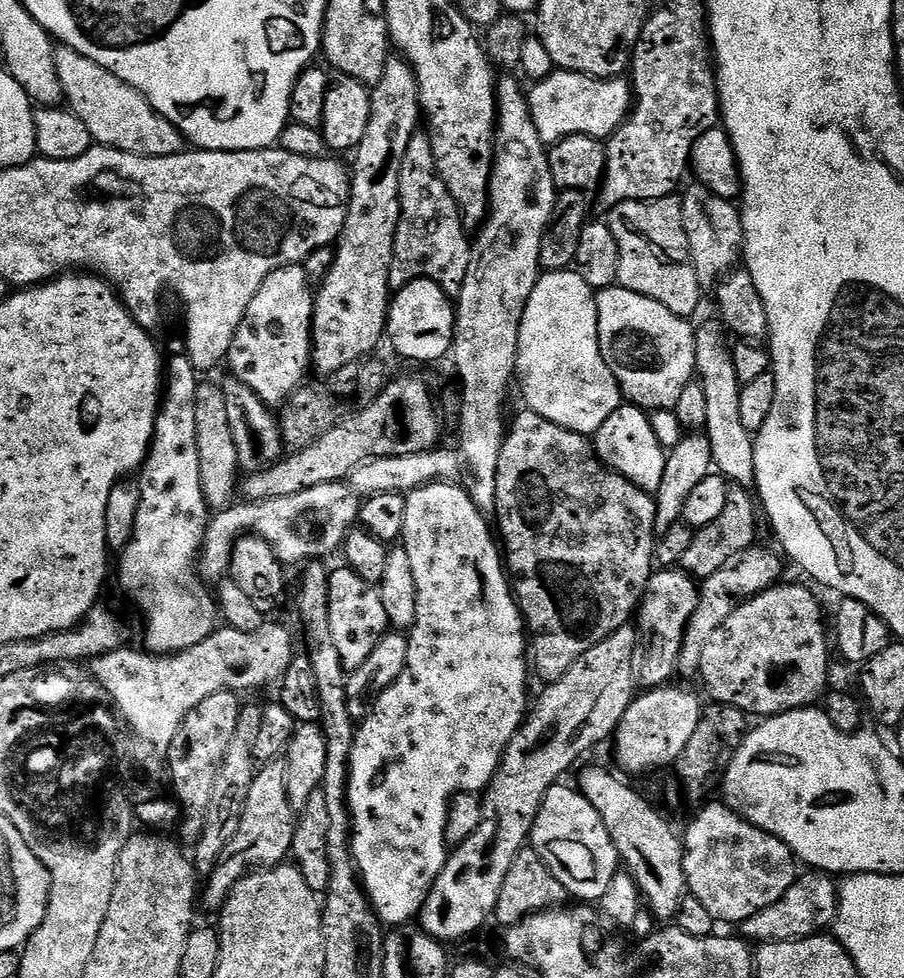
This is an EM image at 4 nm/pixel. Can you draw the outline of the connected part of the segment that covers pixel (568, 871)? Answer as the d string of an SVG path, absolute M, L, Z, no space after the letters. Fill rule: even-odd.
M563 783L551 787L544 795L532 827L530 846L562 882L569 895L586 904L597 903L606 894L607 887L620 868L616 847L598 812L575 787L570 788Z

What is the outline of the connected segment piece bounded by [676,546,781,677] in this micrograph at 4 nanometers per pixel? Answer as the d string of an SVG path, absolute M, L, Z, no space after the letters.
M753 546L749 548L747 552L743 552L722 570L710 574L699 585L700 601L686 626L686 634L682 638L682 650L676 663L681 677L683 675L695 677L699 673L702 650L706 650L706 642L710 642L714 630L718 630L718 626L722 626L722 622L726 622L726 618L730 618L730 614L734 614L738 605L745 604L747 600L760 595L767 588L775 588L781 579L781 557L779 555L776 557L768 548L760 547Z

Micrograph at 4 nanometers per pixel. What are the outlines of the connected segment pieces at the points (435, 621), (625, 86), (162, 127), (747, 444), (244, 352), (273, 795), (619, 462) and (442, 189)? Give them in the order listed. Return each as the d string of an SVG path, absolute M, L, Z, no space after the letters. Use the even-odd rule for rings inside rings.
M427 484L425 488L419 488L414 492L407 493L406 496L406 522L404 523L404 534L402 537L402 547L406 550L406 554L410 554L410 570L414 570L414 586L416 587L416 594L418 596L418 612L416 614L416 621L414 626L410 629L408 636L408 665L406 670L402 670L402 674L394 681L386 691L380 693L371 701L370 711L363 720L359 721L356 737L354 738L354 746L350 754L350 770L348 771L348 814L350 817L350 835L352 838L352 860L356 864L356 871L360 874L360 885L364 887L364 894L367 896L372 913L380 921L381 925L387 926L389 929L400 930L408 924L417 919L420 910L426 898L428 891L434 886L434 882L438 878L438 874L444 868L444 863L448 861L450 855L449 849L444 842L444 830L446 828L446 818L448 817L448 806L452 803L454 796L459 796L462 792L470 792L473 794L480 794L487 789L489 782L494 778L496 769L500 767L500 759L504 757L504 751L508 749L508 744L514 738L514 734L520 731L521 724L526 719L526 713L530 708L530 696L528 700L528 672L530 676L530 644L526 639L526 625L523 616L520 615L520 605L516 603L515 595L510 587L509 577L506 575L505 565L502 563L501 549L492 542L491 536L488 534L483 513L473 503L471 495L467 491L464 492L460 486L455 484Z
M553 70L527 89L528 110L534 130L544 145L557 144L571 136L589 136L601 142L614 135L632 110L632 85L627 79L596 80L586 74Z
M86 59L76 63L77 76L65 75L62 78L63 99L67 109L85 123L97 145L138 157L172 157L183 151L186 142L180 131L156 114L142 93L97 63L90 63Z
M718 318L706 320L695 329L695 368L698 383L703 388L706 401L706 426L704 434L707 436L711 446L712 463L717 473L724 479L738 485L739 487L751 487L755 483L754 474L754 450L755 441L752 434L748 432L742 423L742 417L739 416L739 399L741 397L742 385L736 376L736 368L731 353L730 344L727 344L726 338L728 332L725 325Z
M303 264L282 266L262 282L238 326L238 334L234 334L226 368L264 405L283 405L305 383L304 371L310 368L312 357L313 303L314 288Z
M283 759L265 763L257 771L254 782L250 782L250 798L246 798L246 810L242 810L242 822L238 834L234 834L232 844L224 854L224 859L206 878L202 888L202 904L219 910L228 903L228 896L243 876L253 870L275 868L289 859L294 834L298 823L298 812L292 808L287 797L287 766Z
M624 402L595 432L596 456L611 472L617 472L644 492L654 494L662 486L662 470L666 470L666 449L660 444L649 413Z
M417 134L412 137L402 158L400 221L396 227L392 255L391 287L399 290L415 280L429 280L437 284L449 298L456 298L462 290L462 282L471 261L470 236L456 203L436 173L432 141L427 135Z

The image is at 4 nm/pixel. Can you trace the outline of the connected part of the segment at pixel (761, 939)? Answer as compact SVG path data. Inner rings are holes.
M812 870L807 873L809 876L801 875L774 902L774 906L766 906L754 918L744 921L739 925L738 932L745 941L759 942L760 944L787 944L797 940L806 940L815 937L824 927L831 925L836 918L836 905L838 903L838 884L831 875L819 870Z

